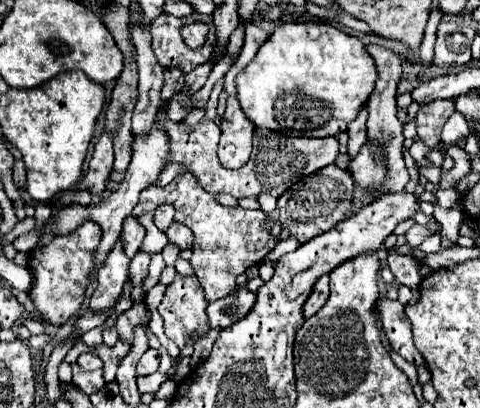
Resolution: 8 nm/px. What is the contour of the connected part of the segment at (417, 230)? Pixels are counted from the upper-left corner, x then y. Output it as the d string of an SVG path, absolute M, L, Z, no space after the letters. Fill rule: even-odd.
M414 225L404 237L406 237L406 243L410 245L410 249L412 249L412 253L414 253L414 257L418 259L418 255L422 253L420 251L420 243L426 239L430 235L430 231L426 229L426 227L422 227L422 225Z

